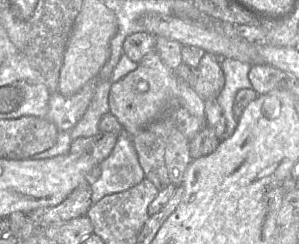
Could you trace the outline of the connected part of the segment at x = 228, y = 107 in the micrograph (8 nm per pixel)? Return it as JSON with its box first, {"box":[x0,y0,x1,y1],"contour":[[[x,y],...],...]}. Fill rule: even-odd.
{"box":[217,58,252,139],"contour":[[[219,58],[219,63],[225,76],[225,83],[217,96],[217,101],[226,120],[225,139],[234,133],[238,122],[233,113],[233,102],[236,93],[241,89],[252,88],[248,78],[252,65],[231,58]]]}

